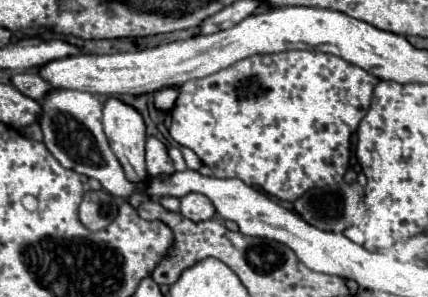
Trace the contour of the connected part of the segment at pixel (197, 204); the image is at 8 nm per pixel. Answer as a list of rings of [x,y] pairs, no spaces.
[[[190,193],[182,199],[182,207],[180,207],[180,213],[184,217],[188,217],[190,221],[206,221],[206,219],[212,219],[216,215],[214,211],[214,205],[208,197],[200,195],[200,193]]]

